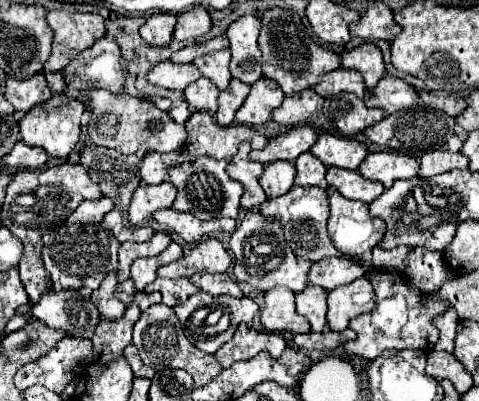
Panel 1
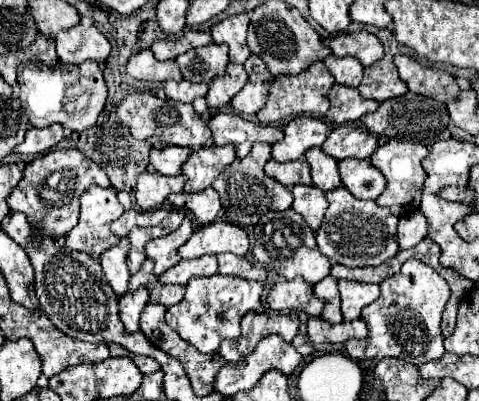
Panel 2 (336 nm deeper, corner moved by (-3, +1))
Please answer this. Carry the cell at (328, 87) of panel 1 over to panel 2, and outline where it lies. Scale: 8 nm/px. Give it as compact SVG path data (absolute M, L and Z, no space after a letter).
M330 53L324 59L324 65L332 73L336 83L346 85L346 87L358 87L360 85L360 77L362 77L362 69L364 69L360 65L360 61L356 61L352 57L336 57Z

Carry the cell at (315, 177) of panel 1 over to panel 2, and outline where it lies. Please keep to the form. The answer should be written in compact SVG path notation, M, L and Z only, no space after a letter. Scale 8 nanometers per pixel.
M320 147L308 149L306 161L312 167L312 181L318 189L322 189L326 193L326 191L332 191L342 185L340 175L338 175L338 161L332 159L330 155L326 155Z

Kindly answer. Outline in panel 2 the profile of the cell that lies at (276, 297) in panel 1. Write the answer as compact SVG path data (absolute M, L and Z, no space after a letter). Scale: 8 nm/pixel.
M302 277L276 283L270 289L266 301L272 311L304 311L310 317L320 315L324 307L324 303L314 295L312 285L306 283Z

